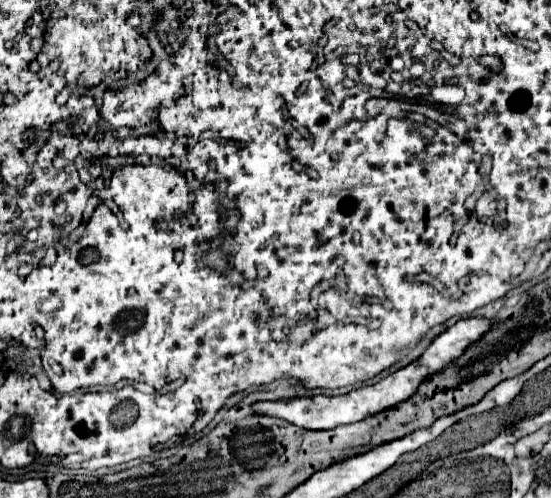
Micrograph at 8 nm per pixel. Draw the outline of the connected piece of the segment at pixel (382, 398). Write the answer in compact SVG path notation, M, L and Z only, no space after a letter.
M468 318L468 320L460 320L456 322L452 328L448 328L444 334L440 334L438 338L434 338L434 342L428 346L428 350L412 364L408 364L406 368L390 374L388 378L380 380L374 386L362 386L358 390L352 390L344 396L314 396L314 398L294 398L294 400L284 400L284 402L256 402L252 408L256 412L262 412L266 416L274 416L274 418L284 418L300 428L308 428L308 430L332 430L336 426L342 424L352 424L352 422L360 422L368 416L374 416L378 412L390 410L394 406L398 406L400 402L412 398L418 392L418 386L422 382L426 382L430 376L442 372L444 368L448 368L450 364L454 364L464 350L478 342L488 330L492 328L492 320L488 318Z

